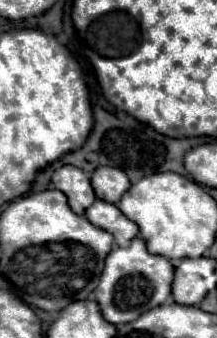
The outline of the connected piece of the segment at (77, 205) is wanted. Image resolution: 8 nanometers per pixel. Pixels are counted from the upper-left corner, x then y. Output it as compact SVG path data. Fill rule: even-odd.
M63 165L53 173L53 185L55 189L63 191L69 199L69 207L77 213L77 215L85 215L87 207L95 201L95 193L93 187L89 183L89 177L73 167L73 165Z

